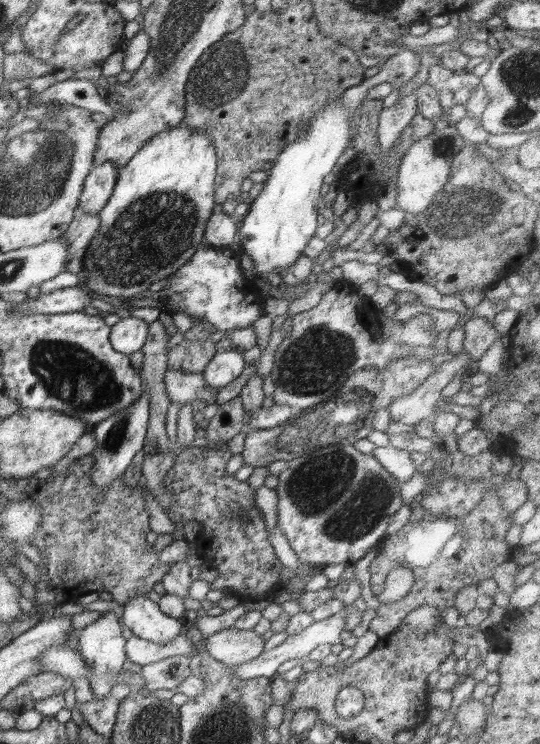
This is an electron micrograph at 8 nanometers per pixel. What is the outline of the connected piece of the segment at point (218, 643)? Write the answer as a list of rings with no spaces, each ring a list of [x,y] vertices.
[[[232,626],[204,640],[202,646],[217,662],[233,667],[257,658],[265,644],[263,636],[254,629],[235,630]]]

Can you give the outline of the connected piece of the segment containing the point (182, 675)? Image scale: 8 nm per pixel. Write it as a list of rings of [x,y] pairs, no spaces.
[[[170,656],[151,665],[144,666],[140,671],[145,678],[146,687],[150,691],[178,689],[178,686],[191,676],[190,660],[186,656]]]

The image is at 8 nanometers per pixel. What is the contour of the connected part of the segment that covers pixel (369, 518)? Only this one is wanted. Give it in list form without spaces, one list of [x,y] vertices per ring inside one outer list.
[[[325,439],[322,443],[310,446],[308,452],[289,461],[288,467],[278,475],[278,485],[275,488],[278,499],[277,524],[282,528],[284,536],[288,538],[292,549],[294,549],[294,552],[298,555],[301,563],[306,563],[307,565],[318,564],[321,568],[331,564],[348,563],[349,565],[353,565],[358,562],[360,558],[364,557],[364,555],[374,547],[374,544],[386,536],[386,528],[388,527],[391,516],[393,516],[395,512],[398,512],[399,508],[404,504],[400,494],[401,485],[402,484],[398,482],[374,456],[358,452],[358,450],[352,446],[352,443],[347,441]]]

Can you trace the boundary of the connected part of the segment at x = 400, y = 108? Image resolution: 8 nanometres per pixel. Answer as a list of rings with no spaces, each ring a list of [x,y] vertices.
[[[404,96],[400,103],[384,107],[379,116],[377,138],[382,153],[388,153],[401,132],[410,124],[411,118],[417,112],[416,96]]]

